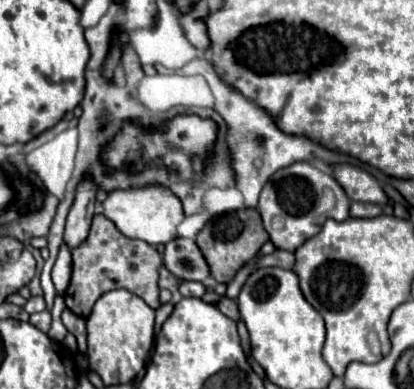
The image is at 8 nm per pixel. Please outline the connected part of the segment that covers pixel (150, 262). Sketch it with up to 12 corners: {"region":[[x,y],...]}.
{"region":[[94,215],[72,251],[66,307],[88,317],[112,289],[160,307],[158,251]]}

